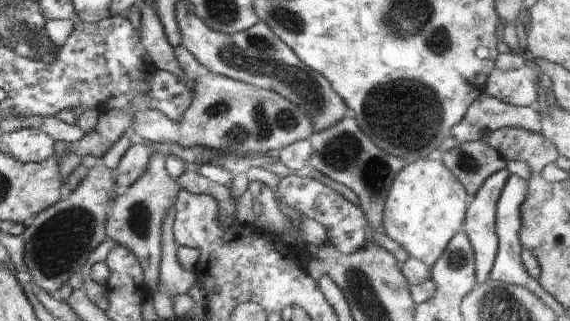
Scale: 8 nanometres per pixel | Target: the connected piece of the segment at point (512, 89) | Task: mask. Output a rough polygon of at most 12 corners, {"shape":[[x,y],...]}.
{"shape":[[493,69],[485,95],[536,107],[538,72]]}

